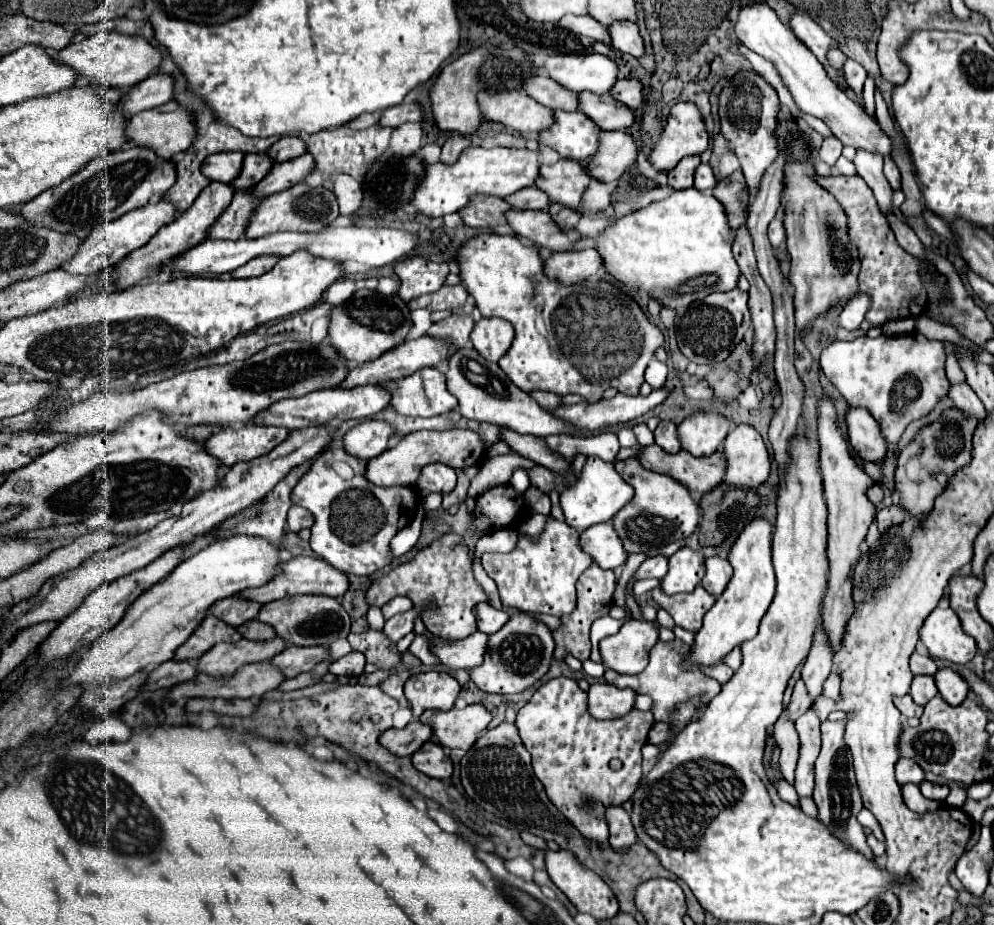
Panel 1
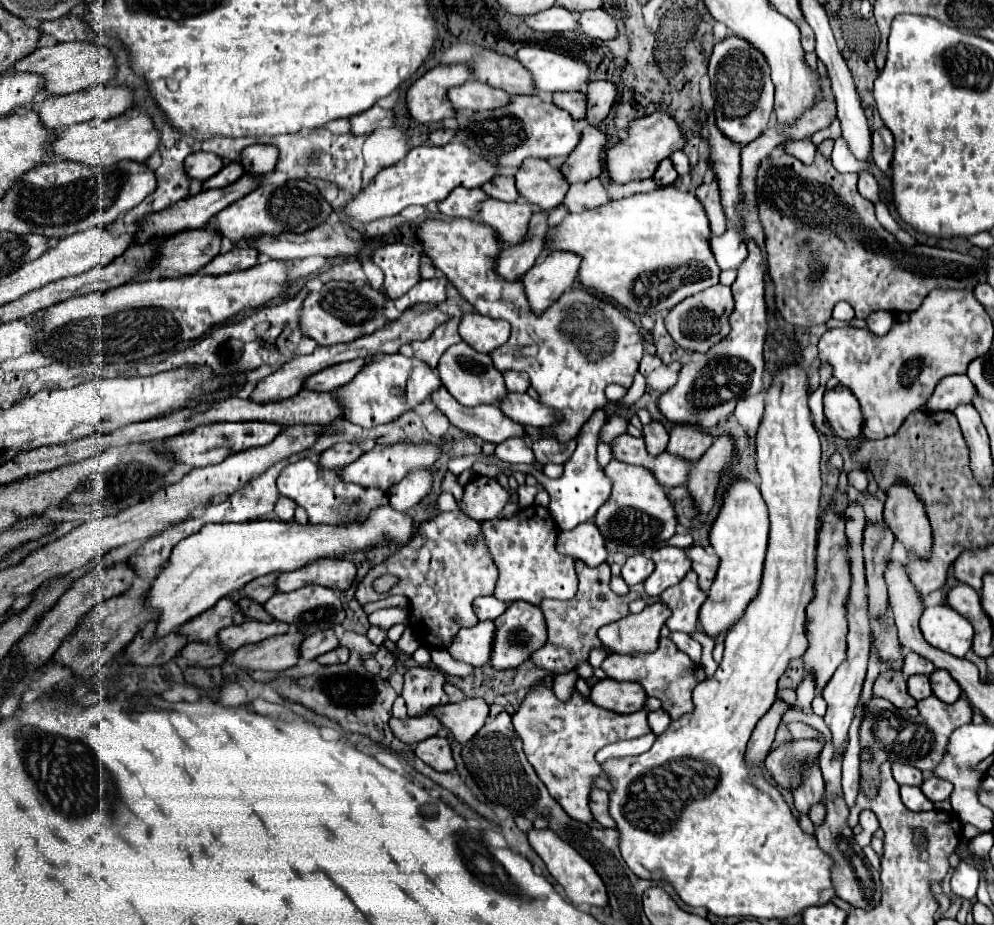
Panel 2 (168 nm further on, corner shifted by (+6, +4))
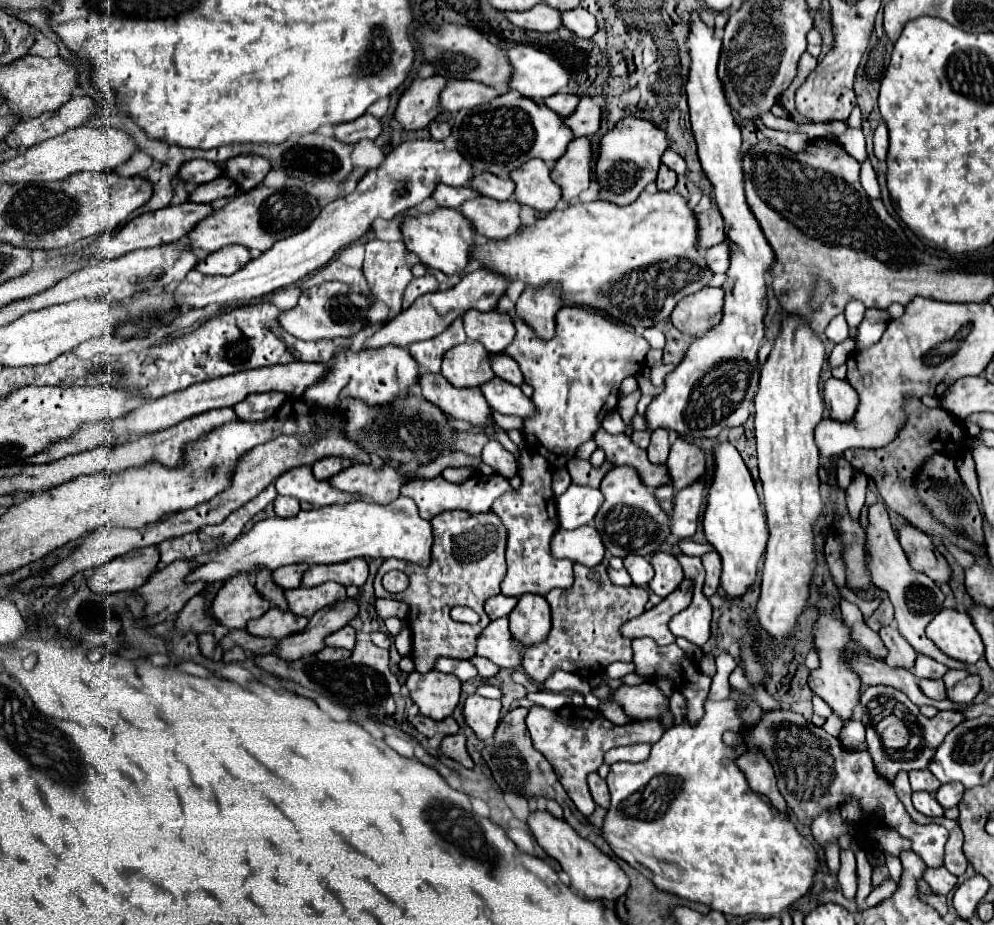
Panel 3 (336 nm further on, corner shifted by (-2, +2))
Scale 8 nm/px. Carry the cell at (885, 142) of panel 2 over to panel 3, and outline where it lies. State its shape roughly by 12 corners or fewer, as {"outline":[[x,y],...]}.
{"outline":[[880,123],[874,131],[874,155],[884,161],[888,131]]}

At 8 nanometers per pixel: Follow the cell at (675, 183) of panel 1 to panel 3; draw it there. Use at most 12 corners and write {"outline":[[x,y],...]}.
{"outline":[[660,165],[658,191],[670,191],[676,185],[676,173]]}

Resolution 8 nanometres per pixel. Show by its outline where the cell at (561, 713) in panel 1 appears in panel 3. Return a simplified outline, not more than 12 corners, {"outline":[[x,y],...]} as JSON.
{"outline":[[588,707],[526,717],[534,747],[590,815],[586,777],[620,745],[656,743],[658,721],[610,723]]}

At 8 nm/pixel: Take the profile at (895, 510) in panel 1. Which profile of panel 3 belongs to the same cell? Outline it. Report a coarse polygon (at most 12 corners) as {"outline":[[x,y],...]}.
{"outline":[[894,625],[880,631],[892,667],[912,669],[916,651],[904,647]]}

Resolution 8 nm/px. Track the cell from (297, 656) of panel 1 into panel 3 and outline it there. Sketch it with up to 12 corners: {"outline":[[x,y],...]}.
{"outline":[[350,625],[328,635],[328,647],[354,649],[356,629]]}

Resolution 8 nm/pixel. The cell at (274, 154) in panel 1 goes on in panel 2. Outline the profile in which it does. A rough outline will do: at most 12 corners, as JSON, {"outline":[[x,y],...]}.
{"outline":[[250,145],[242,151],[246,173],[274,171],[278,149],[274,145]]}

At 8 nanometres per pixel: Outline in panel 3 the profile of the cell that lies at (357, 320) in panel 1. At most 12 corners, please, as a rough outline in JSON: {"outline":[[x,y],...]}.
{"outline":[[340,281],[302,291],[280,327],[302,341],[356,335],[370,301]]}

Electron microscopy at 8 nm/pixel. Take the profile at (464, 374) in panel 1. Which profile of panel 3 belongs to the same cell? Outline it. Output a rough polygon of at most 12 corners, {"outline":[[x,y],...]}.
{"outline":[[482,343],[444,353],[442,375],[454,387],[480,387],[494,377]]}

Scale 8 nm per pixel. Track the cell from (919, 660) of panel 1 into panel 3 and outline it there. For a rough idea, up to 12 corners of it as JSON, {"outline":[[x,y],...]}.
{"outline":[[918,655],[914,675],[918,679],[942,679],[946,665]]}

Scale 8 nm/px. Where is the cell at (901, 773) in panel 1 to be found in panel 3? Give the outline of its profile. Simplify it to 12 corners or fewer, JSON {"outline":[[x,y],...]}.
{"outline":[[928,769],[910,771],[914,791],[934,795],[942,785]]}

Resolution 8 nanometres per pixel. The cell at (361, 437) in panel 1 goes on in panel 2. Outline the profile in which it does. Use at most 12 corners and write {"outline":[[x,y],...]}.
{"outline":[[342,441],[320,455],[324,467],[344,467],[364,453],[358,443]]}

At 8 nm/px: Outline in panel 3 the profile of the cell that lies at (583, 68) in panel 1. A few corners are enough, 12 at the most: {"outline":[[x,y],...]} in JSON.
{"outline":[[518,43],[506,85],[528,99],[560,93],[570,73],[552,55]]}

